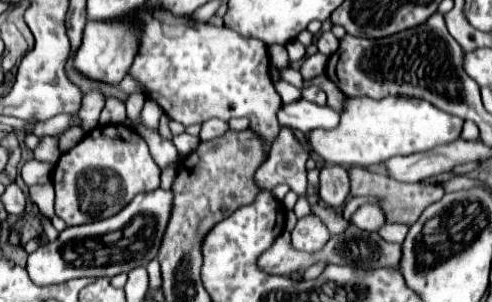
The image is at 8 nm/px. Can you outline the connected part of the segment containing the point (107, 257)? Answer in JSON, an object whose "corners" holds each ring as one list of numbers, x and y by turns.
{"corners":[[155,189,139,193,123,211,117,215,67,227,59,239,33,251,27,259,27,273,35,285,53,285,69,279,82,277,115,277,117,273,129,273,135,267,147,265,157,257,167,221,171,217,171,191]]}

